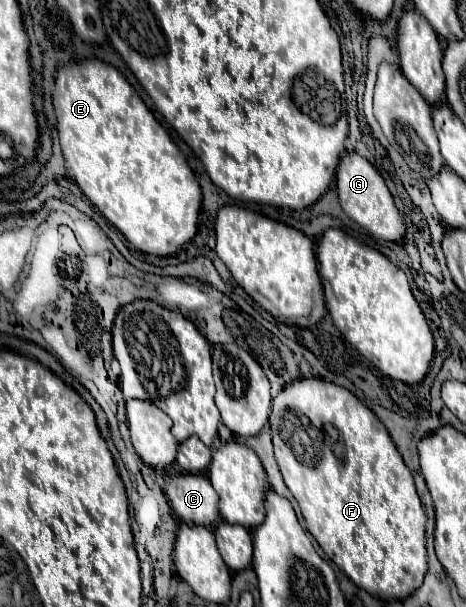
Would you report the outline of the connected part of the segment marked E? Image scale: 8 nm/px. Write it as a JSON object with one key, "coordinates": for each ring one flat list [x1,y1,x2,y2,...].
{"coordinates":[[96,58,83,60,82,64,70,62,62,66,56,74,52,100,60,146,74,182,136,250,154,256,170,256,196,236,202,206,200,184,168,132,114,66]]}

